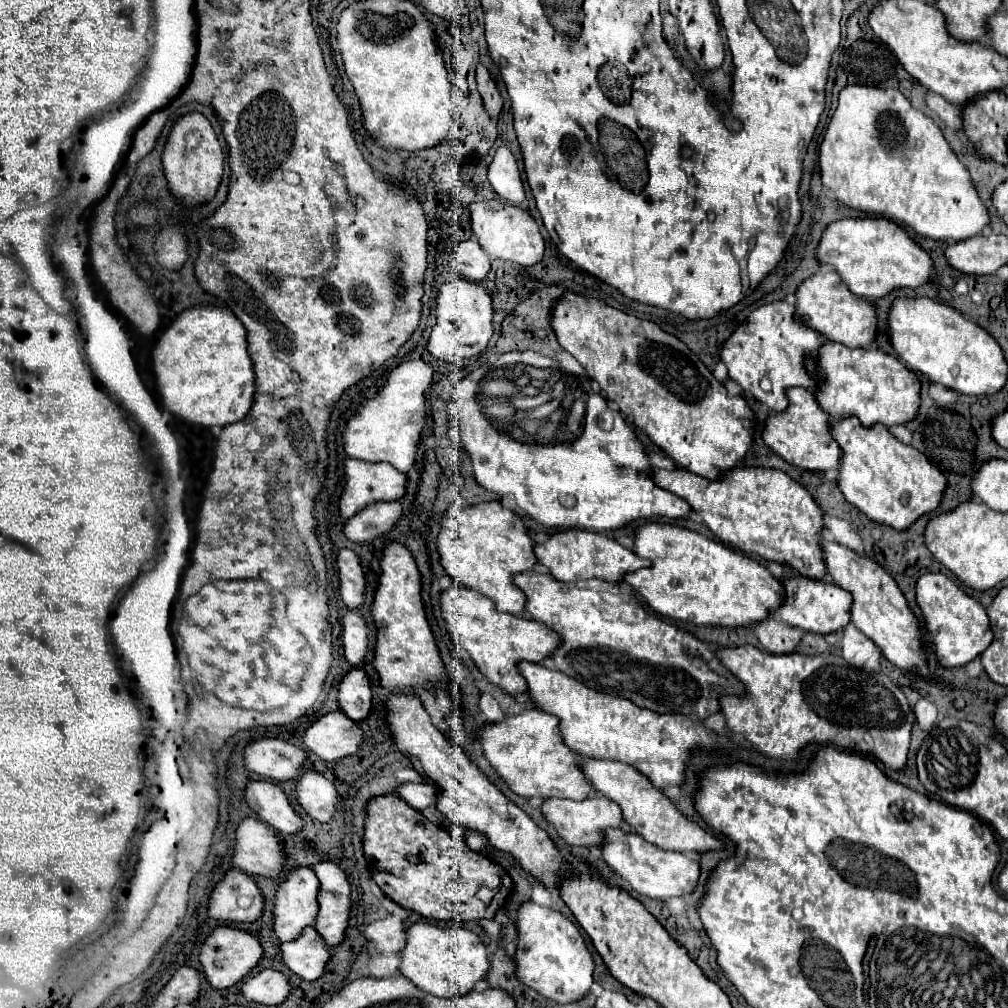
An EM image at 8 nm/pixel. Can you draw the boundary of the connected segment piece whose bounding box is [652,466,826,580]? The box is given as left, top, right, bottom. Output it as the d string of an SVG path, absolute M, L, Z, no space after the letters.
M736 466L724 472L718 480L706 480L684 468L652 470L652 480L686 500L698 512L704 524L732 548L748 554L758 554L764 560L792 566L802 576L822 578L826 574L820 550L822 510L812 496L790 476L772 468Z

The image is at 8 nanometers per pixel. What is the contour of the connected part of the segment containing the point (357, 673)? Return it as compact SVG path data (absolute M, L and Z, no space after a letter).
M354 668L342 678L338 686L338 704L340 710L354 722L360 722L368 716L372 706L372 690L364 670Z

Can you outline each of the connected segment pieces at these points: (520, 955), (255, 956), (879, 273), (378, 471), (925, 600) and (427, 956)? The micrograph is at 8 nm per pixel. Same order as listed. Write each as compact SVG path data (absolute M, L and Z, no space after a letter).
M534 902L520 904L516 912L516 978L528 988L536 990L548 1000L558 1004L570 1004L584 998L592 986L592 956L578 928L552 908L542 908Z
M216 926L202 944L200 964L212 988L230 988L256 966L260 956L262 956L262 948L252 934L234 926Z
M842 218L828 224L816 248L820 264L830 264L850 288L862 298L882 298L896 288L916 288L934 276L930 256L888 218Z
M348 458L344 462L344 490L342 496L338 500L338 516L340 520L352 518L360 508L364 508L370 502L378 502L378 500L396 500L404 496L404 484L406 484L406 476L402 472L398 472L396 468L392 468L386 462L378 462L378 464L368 464L362 460L352 460Z
M924 574L916 582L916 602L922 610L928 642L934 646L938 664L944 668L956 668L978 658L992 642L992 630L984 606L964 594L944 574Z
M416 922L406 930L406 946L400 952L400 974L412 980L414 986L432 996L462 996L468 994L474 982L482 980L488 970L484 942L468 928L436 928Z

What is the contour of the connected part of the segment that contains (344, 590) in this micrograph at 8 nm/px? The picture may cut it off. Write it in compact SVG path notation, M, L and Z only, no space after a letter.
M342 548L336 556L336 564L338 564L338 580L340 580L342 602L350 610L362 606L366 580L364 580L364 572L362 572L358 556L352 550Z

